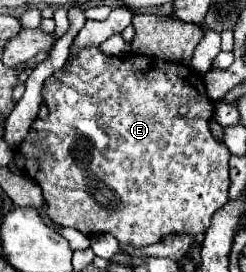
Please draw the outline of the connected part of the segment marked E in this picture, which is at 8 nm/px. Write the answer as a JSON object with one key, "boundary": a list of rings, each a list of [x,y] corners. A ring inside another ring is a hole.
{"boundary":[[[81,47],[73,61],[63,65],[59,71],[55,71],[51,77],[45,79],[43,85],[43,101],[49,109],[47,119],[35,119],[27,137],[23,143],[19,143],[17,151],[25,157],[25,171],[43,191],[43,199],[47,203],[49,217],[63,227],[75,227],[85,235],[95,235],[95,233],[109,233],[113,235],[119,243],[127,243],[133,247],[147,247],[153,243],[159,243],[165,235],[173,233],[189,233],[189,235],[199,235],[205,233],[205,229],[211,225],[213,215],[229,201],[229,149],[225,143],[217,143],[209,131],[209,121],[213,117],[215,105],[207,95],[203,77],[189,69],[187,65],[173,63],[173,61],[161,61],[155,57],[147,55],[123,55],[123,57],[109,57],[105,55],[99,47]],[[181,105],[189,105],[187,115],[179,115]]]}

